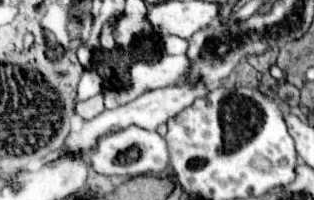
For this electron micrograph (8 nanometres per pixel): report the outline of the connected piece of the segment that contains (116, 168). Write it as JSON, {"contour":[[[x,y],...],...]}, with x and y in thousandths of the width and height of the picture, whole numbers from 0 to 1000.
{"contour":[[[436,630],[379,650],[366,670],[341,670],[315,690],[309,730],[290,760],[290,830],[303,860],[334,880],[392,880],[424,890],[449,870],[513,870],[538,830],[532,710],[500,660],[475,660]]]}

